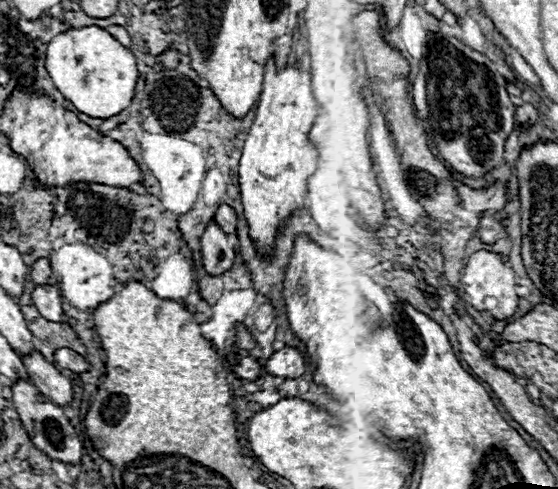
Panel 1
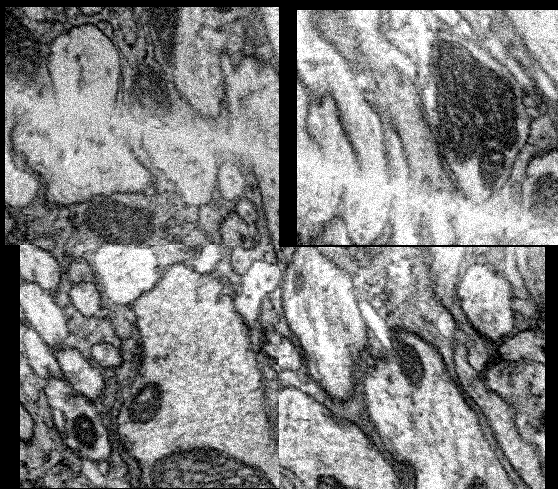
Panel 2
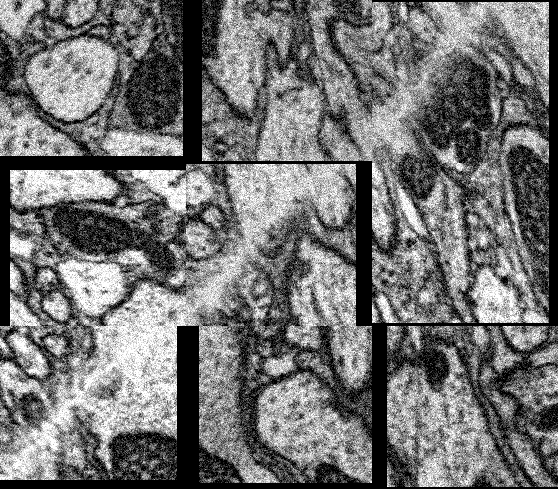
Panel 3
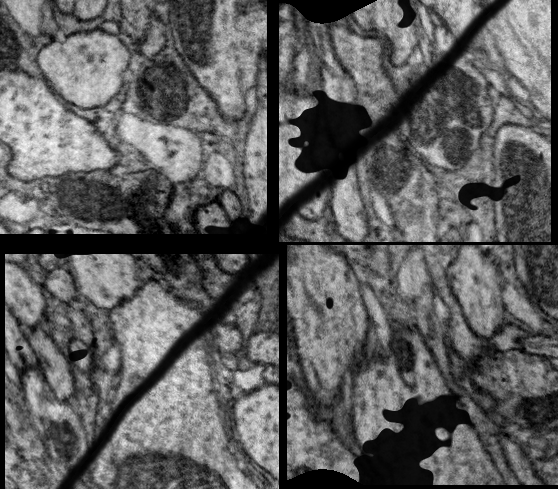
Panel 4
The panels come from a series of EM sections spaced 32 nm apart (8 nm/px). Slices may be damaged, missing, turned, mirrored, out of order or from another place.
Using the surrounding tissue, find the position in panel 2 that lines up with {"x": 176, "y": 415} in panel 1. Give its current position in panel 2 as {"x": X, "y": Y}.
{"x": 208, "y": 403}

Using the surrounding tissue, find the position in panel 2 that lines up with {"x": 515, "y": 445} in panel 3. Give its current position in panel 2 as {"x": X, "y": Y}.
{"x": 509, "y": 452}

